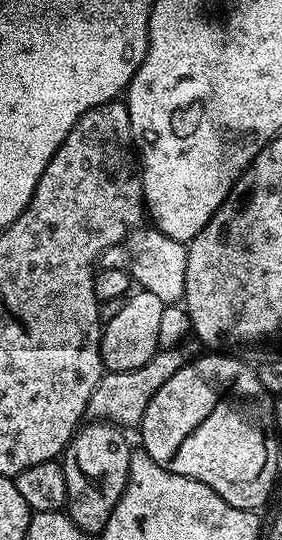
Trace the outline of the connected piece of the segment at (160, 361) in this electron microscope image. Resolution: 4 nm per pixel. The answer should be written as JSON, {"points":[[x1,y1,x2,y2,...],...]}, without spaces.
{"points":[[185,341,179,347,171,347,165,351,157,350,156,355,150,357,150,361,146,361,146,365,138,369,108,371,101,375,94,393,90,393,87,414,93,420,115,423,121,429,135,428,146,413,146,405,150,405,150,397,154,397,154,393,158,393,158,389,162,389,162,385,166,385,166,381,170,381,170,377,174,377,178,369,191,363,201,351,199,342]]}

